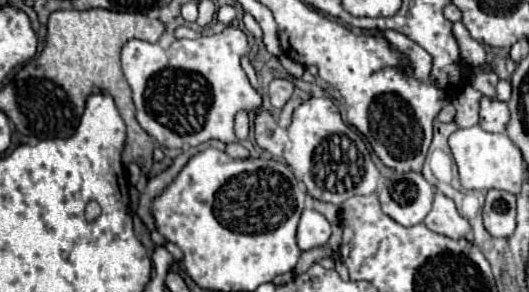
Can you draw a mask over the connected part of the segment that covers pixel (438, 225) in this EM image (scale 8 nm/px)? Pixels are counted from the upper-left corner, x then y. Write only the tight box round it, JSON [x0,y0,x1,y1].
[425,191,469,239]

